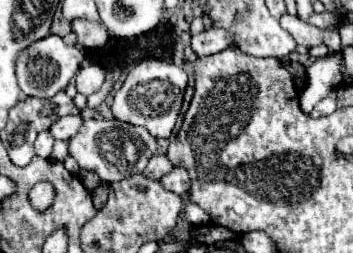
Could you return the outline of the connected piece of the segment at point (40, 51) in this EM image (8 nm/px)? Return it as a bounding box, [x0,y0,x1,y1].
[16,34,82,100]

